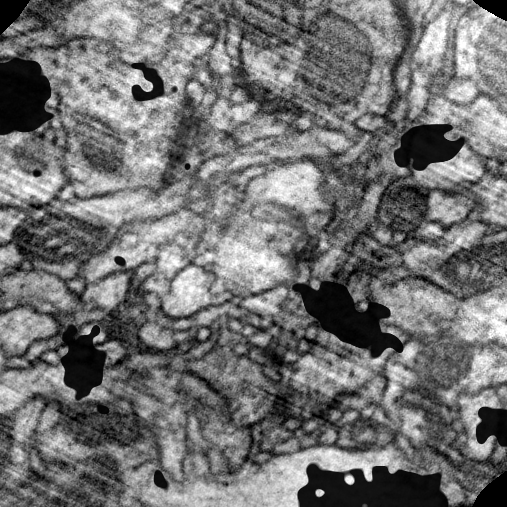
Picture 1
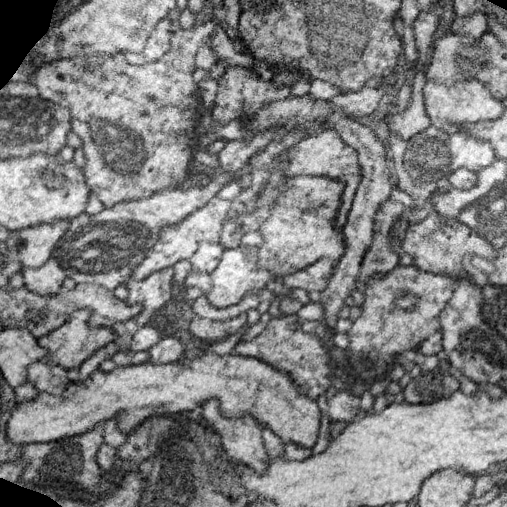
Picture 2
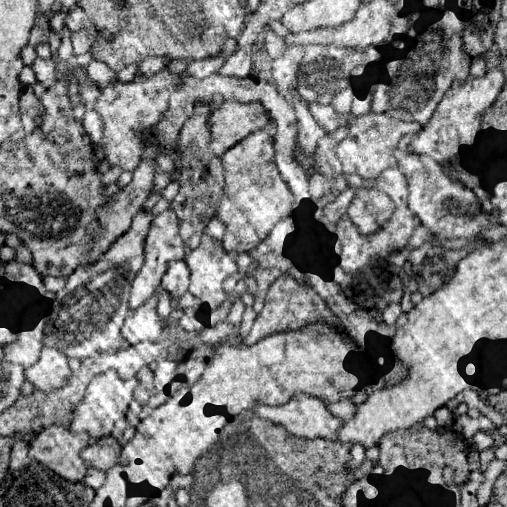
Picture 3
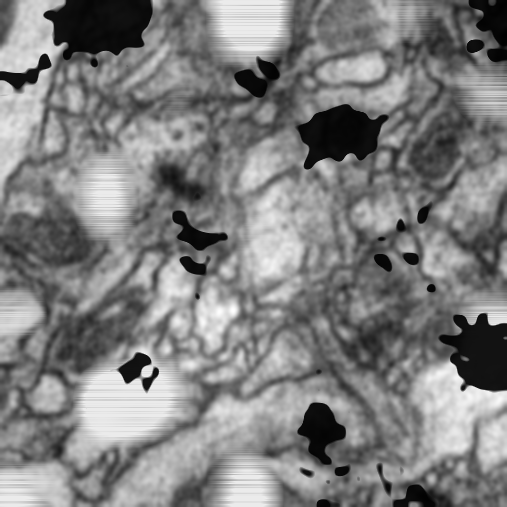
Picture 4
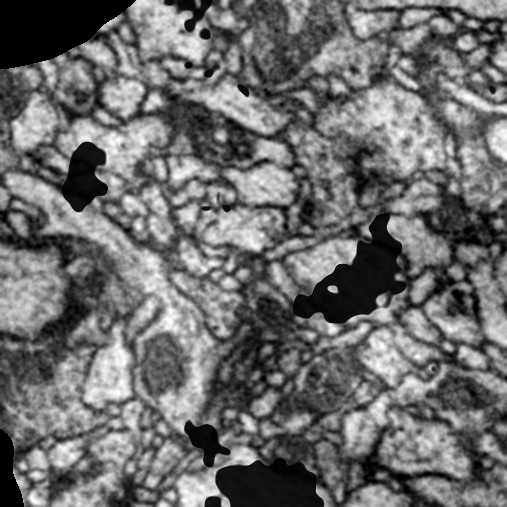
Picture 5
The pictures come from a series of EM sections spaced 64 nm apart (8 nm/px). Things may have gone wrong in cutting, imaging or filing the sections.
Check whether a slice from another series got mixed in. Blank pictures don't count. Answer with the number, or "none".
none

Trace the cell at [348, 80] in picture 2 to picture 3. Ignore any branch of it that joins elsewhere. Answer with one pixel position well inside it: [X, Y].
[190, 15]

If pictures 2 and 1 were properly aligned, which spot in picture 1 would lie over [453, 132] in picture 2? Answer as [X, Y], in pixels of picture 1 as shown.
[432, 186]

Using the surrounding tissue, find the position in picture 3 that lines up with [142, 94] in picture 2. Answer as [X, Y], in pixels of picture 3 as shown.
[40, 162]

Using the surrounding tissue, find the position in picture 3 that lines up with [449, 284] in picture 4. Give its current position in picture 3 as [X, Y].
[440, 217]

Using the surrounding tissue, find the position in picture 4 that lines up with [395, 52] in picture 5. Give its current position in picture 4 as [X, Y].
[89, 120]

